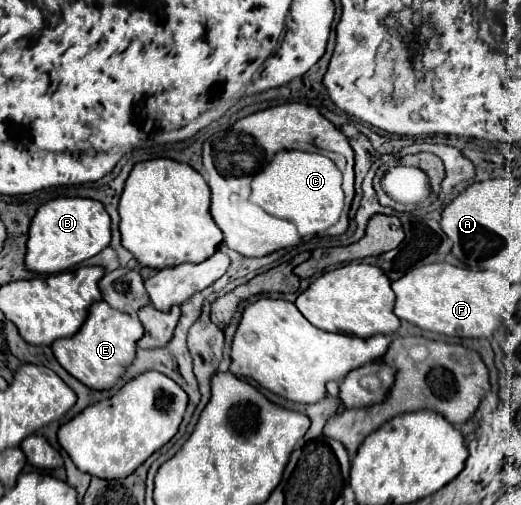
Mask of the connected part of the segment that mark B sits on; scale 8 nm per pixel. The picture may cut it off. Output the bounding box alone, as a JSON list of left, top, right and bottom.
[26,198,110,274]

